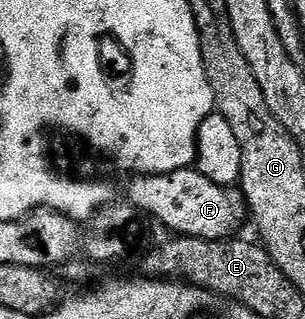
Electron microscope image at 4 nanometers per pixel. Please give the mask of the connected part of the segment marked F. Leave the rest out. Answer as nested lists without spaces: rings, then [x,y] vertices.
[[[197,168],[177,170],[171,174],[140,174],[131,179],[126,186],[125,201],[135,211],[151,214],[160,225],[167,226],[170,232],[183,238],[229,240],[239,233],[242,221],[247,221],[246,200],[241,189],[216,184]]]

